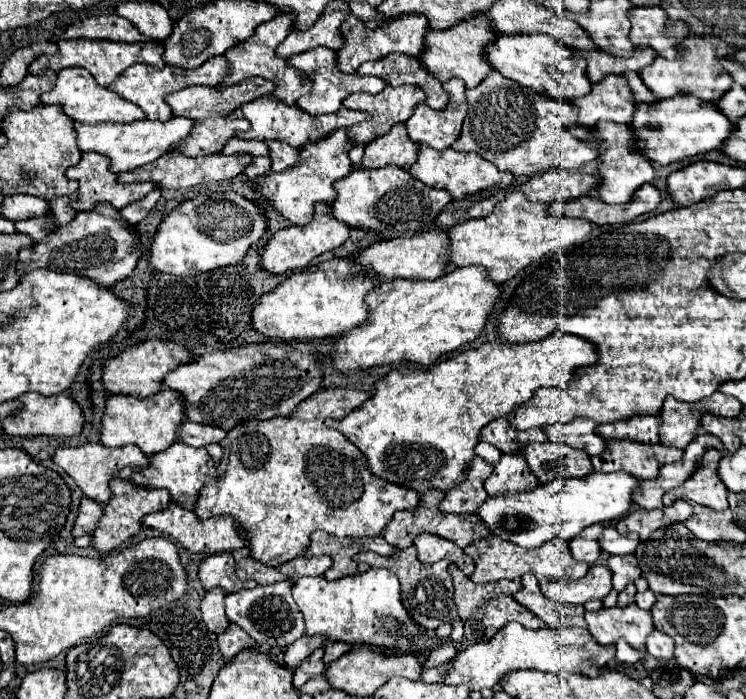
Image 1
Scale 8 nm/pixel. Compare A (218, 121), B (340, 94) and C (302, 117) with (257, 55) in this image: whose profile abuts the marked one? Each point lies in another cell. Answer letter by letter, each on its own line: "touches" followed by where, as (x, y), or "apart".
A: touches (248, 78)
B: touches (303, 74)
C: touches (281, 101)

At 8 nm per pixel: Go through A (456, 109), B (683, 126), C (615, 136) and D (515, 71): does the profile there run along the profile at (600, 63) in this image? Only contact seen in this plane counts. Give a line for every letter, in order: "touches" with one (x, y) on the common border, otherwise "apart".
A: apart
B: apart
C: apart
D: touches (585, 67)

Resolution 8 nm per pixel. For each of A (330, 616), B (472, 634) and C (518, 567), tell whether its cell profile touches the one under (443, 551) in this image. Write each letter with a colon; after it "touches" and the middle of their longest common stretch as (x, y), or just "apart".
A: apart
B: apart
C: touches (472, 561)

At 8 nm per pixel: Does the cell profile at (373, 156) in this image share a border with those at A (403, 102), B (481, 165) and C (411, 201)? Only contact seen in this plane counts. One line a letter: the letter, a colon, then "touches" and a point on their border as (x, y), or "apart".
A: touches (384, 133)
B: touches (416, 158)
C: touches (384, 166)

